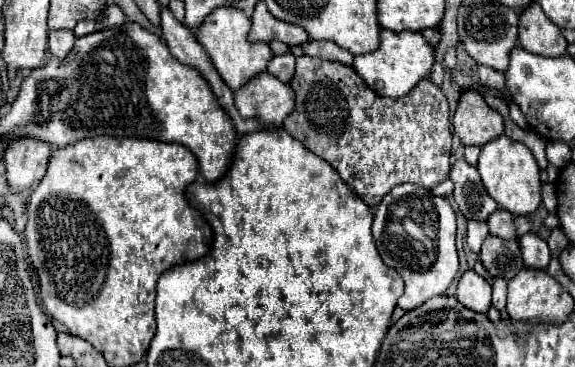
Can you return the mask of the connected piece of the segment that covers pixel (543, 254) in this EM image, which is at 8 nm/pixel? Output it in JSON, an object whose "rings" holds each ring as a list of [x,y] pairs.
{"rings":[[[525,234],[519,238],[519,246],[523,252],[523,262],[527,268],[537,268],[537,270],[547,270],[551,254],[547,248],[547,242],[541,240],[535,234]]]}

